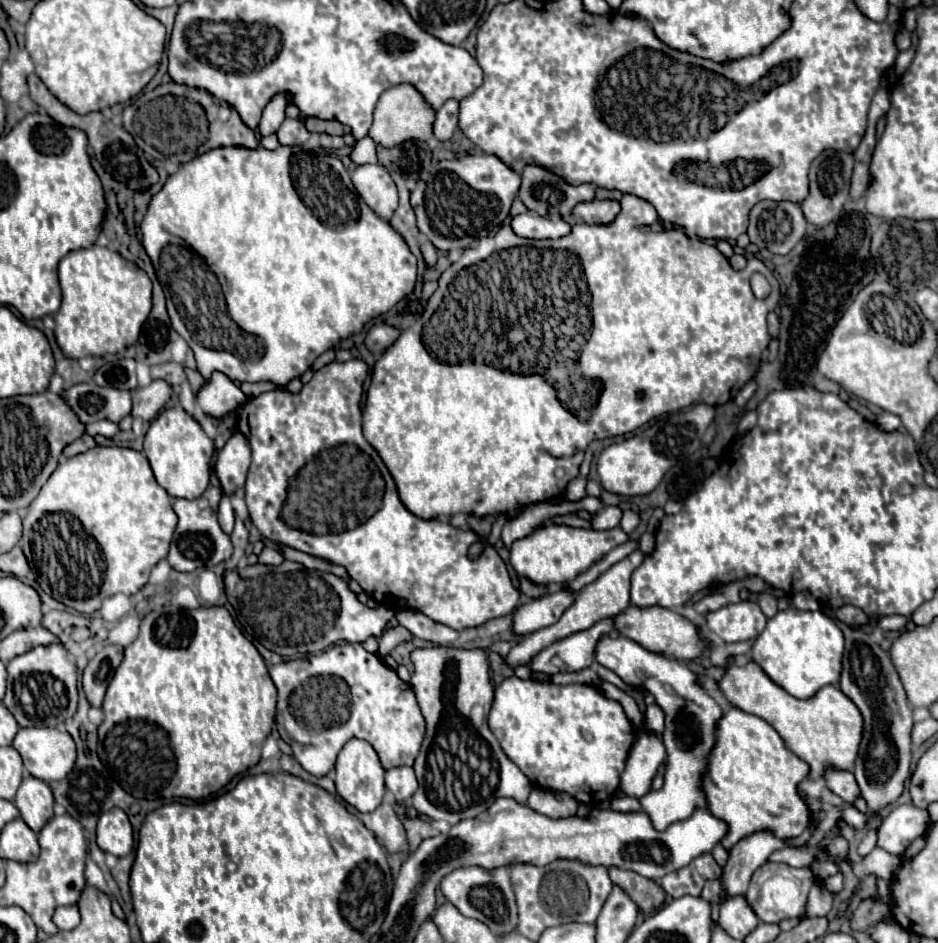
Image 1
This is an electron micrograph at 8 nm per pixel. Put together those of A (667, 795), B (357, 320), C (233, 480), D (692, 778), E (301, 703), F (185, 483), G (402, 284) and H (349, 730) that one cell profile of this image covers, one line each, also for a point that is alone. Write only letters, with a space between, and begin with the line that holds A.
A D
B G
C
E H
F

